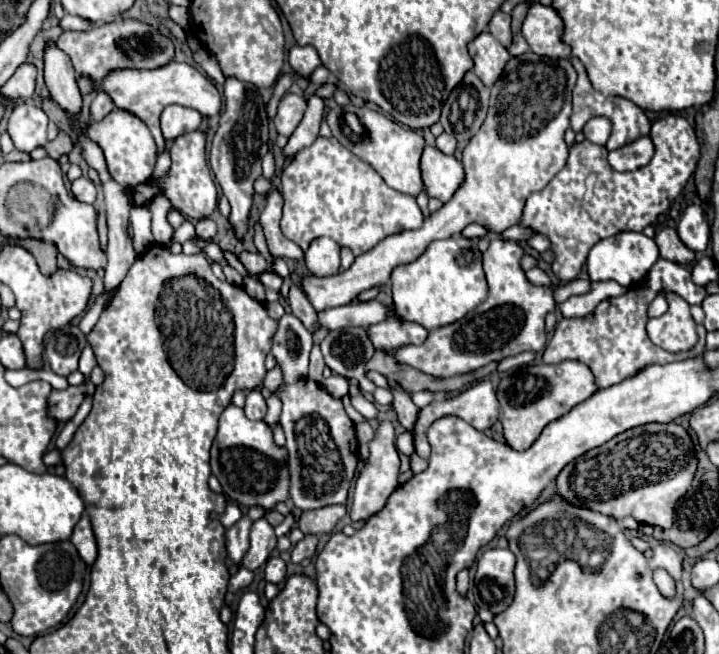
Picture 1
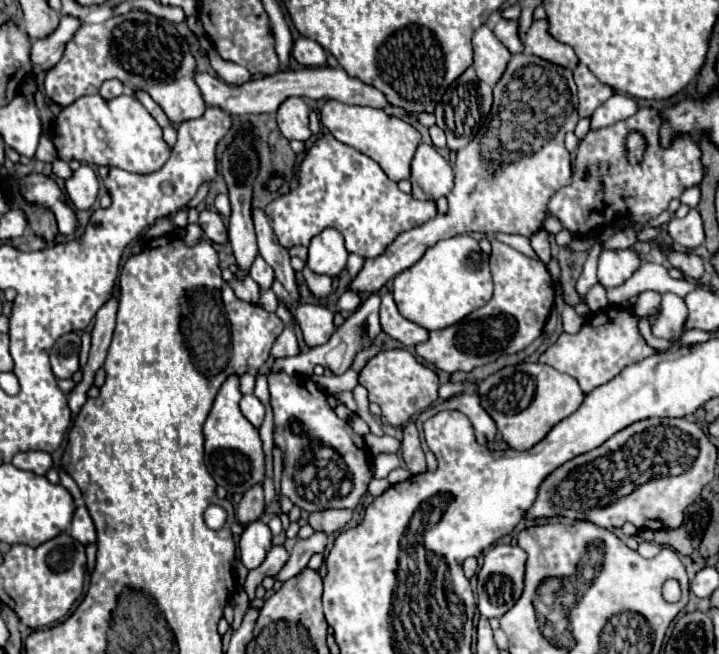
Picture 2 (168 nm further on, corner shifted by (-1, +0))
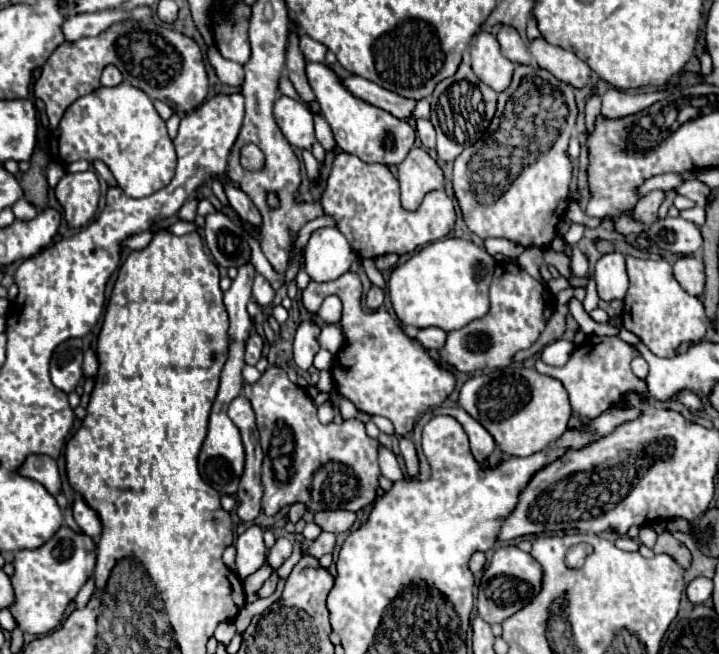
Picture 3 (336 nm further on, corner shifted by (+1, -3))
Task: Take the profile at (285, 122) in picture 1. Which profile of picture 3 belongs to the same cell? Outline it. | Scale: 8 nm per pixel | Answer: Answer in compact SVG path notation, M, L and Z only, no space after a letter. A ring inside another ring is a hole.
M280 95L274 103L274 117L290 145L298 149L312 149L316 143L314 119L306 105L292 97Z

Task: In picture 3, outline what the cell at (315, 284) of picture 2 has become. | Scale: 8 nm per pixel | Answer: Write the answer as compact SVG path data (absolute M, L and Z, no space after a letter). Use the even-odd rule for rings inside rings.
M348 271L340 279L328 283L310 281L308 289L302 291L302 303L306 311L314 315L318 313L318 303L322 303L328 295L340 297L344 307L340 329L344 331L346 343L336 353L330 367L336 391L350 399L358 411L388 417L394 423L396 435L408 435L424 411L440 407L454 391L454 373L442 369L416 339L404 333L388 311L370 311L362 305L362 281L358 273Z

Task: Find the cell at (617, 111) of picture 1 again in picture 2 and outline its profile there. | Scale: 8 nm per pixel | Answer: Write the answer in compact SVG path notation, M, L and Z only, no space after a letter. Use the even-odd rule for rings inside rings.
M578 62L576 70L574 70L574 80L578 84L578 116L586 118L590 116L590 112L594 112L600 104L604 104L614 90L602 82L598 82L598 78L582 64Z

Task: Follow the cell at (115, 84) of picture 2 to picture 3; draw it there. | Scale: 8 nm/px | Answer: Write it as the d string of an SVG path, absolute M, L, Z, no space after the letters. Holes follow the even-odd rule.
M106 65L104 71L102 71L102 85L106 87L114 87L122 81L122 73L118 71L116 65Z

